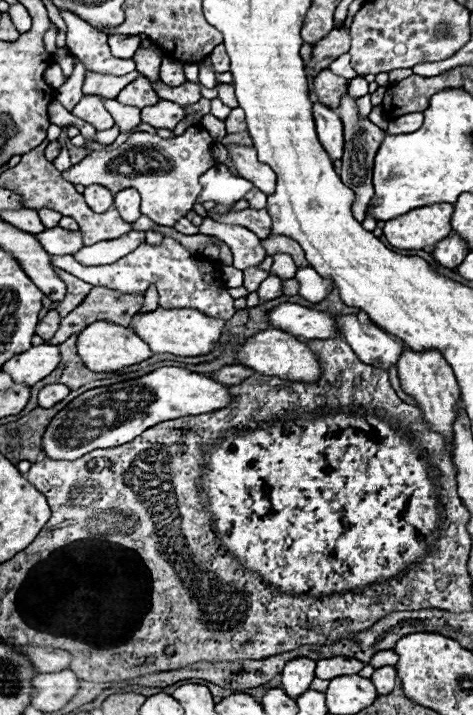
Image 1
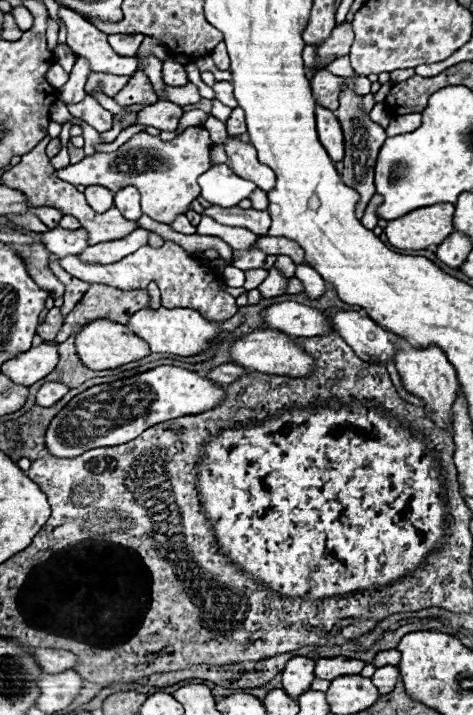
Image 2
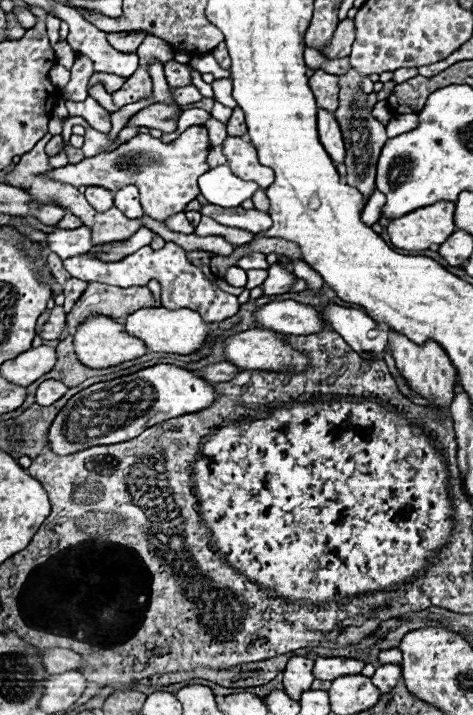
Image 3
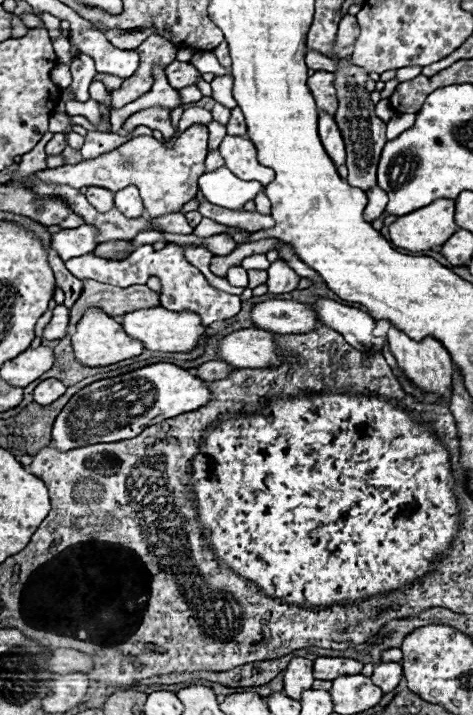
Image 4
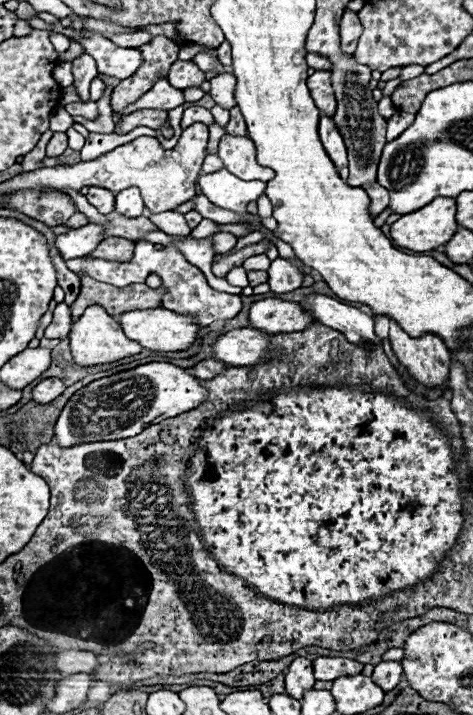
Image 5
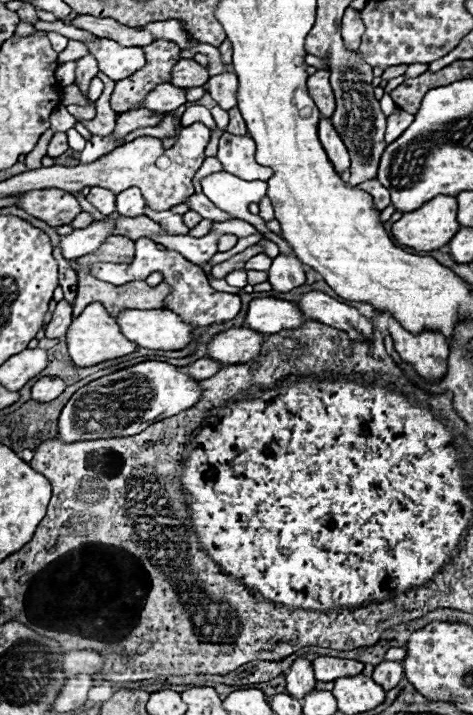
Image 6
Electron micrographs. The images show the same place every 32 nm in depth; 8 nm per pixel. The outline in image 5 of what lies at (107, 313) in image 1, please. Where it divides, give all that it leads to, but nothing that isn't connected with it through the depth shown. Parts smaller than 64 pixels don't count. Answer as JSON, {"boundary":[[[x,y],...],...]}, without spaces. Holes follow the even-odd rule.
{"boundary":[[[82,278],[82,288],[76,302],[70,306],[72,322],[76,322],[88,306],[102,306],[110,316],[120,316],[138,308],[158,308],[164,288],[152,290],[146,284],[132,284],[116,288],[94,278]]]}

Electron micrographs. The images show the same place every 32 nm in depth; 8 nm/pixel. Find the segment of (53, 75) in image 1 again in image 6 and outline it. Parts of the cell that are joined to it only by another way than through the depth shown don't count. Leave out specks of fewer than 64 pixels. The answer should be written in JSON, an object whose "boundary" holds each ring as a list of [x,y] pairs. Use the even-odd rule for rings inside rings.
{"boundary":[[[66,62],[58,65],[55,71],[55,77],[60,86],[68,86],[74,82],[74,62]]]}

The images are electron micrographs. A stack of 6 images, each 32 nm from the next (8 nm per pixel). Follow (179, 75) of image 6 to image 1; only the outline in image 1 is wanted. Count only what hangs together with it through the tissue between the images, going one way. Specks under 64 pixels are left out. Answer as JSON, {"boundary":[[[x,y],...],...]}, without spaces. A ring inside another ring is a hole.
{"boundary":[[[164,58],[162,60],[162,66],[160,66],[160,80],[166,84],[166,86],[180,86],[186,82],[184,78],[184,64],[182,62],[176,62],[172,58]]]}

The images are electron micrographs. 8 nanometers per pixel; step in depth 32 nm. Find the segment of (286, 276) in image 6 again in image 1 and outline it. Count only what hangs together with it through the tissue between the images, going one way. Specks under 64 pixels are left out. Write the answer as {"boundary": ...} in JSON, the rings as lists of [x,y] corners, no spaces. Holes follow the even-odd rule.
{"boundary":[[[270,274],[270,276],[260,284],[260,288],[256,290],[256,294],[258,294],[258,298],[260,298],[260,304],[278,298],[278,296],[282,294],[282,280]]]}

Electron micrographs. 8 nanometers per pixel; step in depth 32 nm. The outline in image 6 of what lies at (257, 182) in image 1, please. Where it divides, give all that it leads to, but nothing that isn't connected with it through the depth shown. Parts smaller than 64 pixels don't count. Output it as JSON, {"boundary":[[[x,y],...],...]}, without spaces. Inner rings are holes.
{"boundary":[[[224,132],[220,138],[218,148],[218,160],[224,164],[224,170],[242,178],[242,180],[270,180],[272,170],[266,166],[260,166],[254,160],[256,144],[250,136],[234,136]]]}

